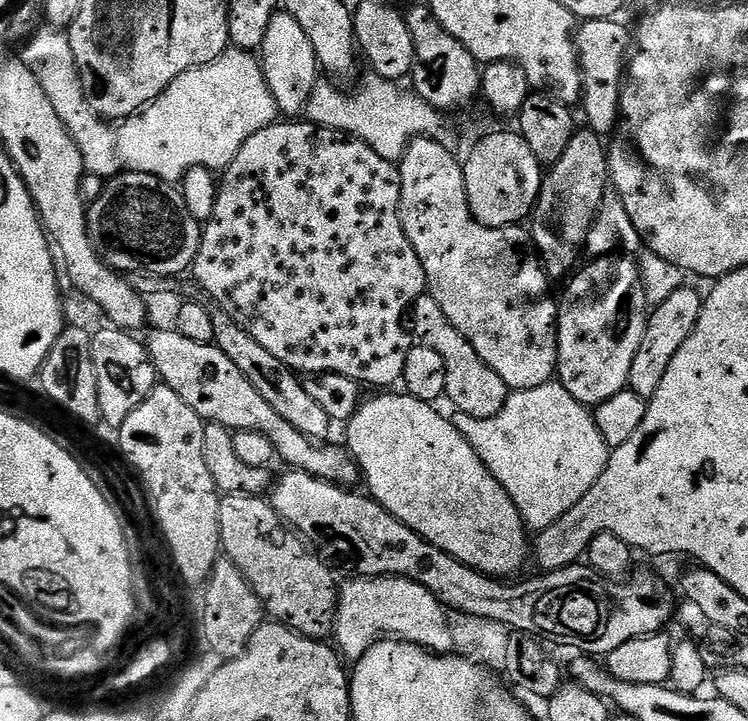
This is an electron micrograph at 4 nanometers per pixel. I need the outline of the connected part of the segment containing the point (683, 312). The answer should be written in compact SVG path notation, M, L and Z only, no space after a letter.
M685 286L674 290L666 302L655 305L649 311L648 325L642 334L642 346L638 346L638 354L634 354L634 366L630 368L628 388L638 394L643 400L651 400L654 394L658 394L658 386L662 386L662 378L670 362L674 362L674 354L682 350L682 342L690 338L694 326L700 317L700 311L704 305L701 293L696 293L691 286Z

